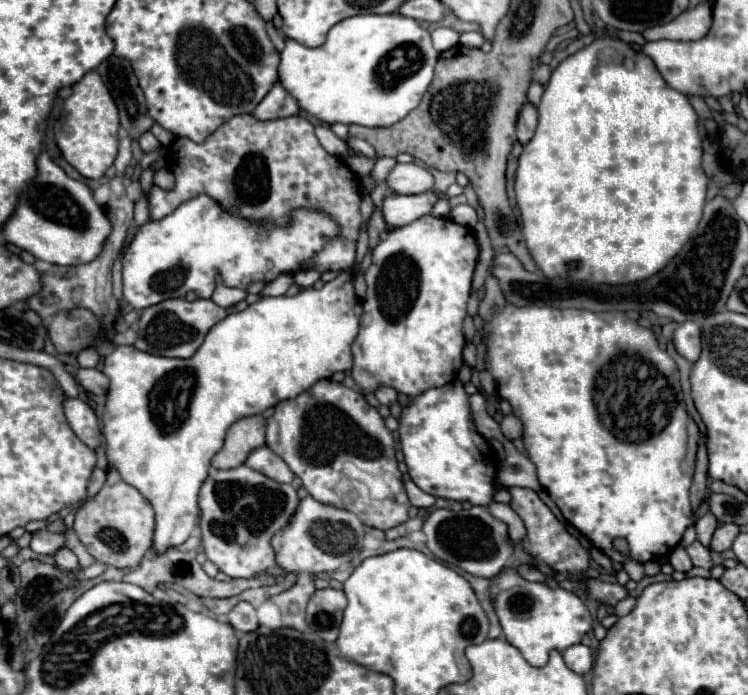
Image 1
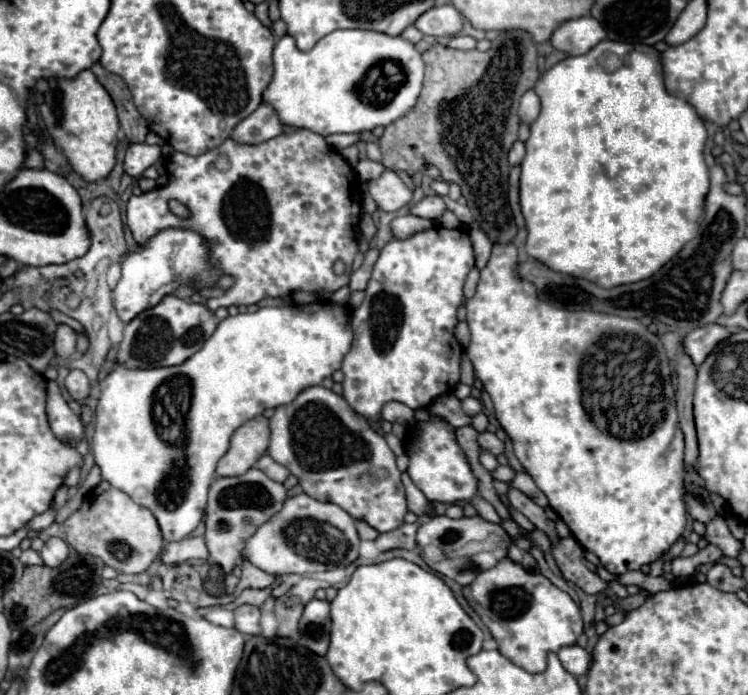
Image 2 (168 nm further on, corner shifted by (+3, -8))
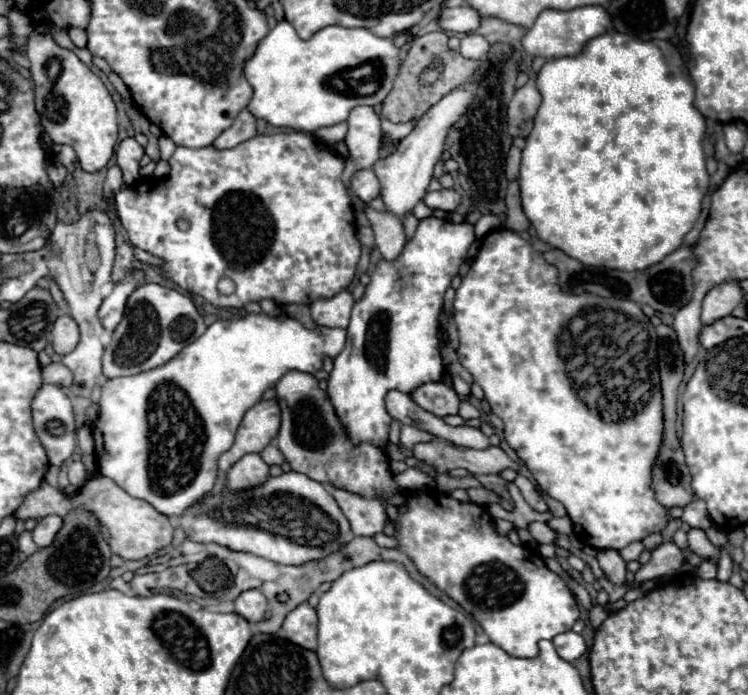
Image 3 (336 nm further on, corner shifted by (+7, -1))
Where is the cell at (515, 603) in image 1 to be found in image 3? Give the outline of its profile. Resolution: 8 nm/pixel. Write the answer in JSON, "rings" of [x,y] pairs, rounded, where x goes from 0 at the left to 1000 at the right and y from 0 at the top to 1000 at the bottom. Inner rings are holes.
{"rings":[[[584,705],[549,711],[544,717],[544,728],[547,734],[533,740],[531,751],[531,788],[541,794],[557,820],[571,829],[587,849],[592,849],[614,872],[632,883],[662,929],[672,932],[689,947],[715,947],[721,941],[721,921],[739,921],[739,915],[766,904],[769,892],[774,889],[774,875],[755,837],[742,823],[737,823],[723,803],[710,800],[699,786],[689,786],[680,780],[680,774],[667,771],[648,728],[632,722],[622,725]]]}

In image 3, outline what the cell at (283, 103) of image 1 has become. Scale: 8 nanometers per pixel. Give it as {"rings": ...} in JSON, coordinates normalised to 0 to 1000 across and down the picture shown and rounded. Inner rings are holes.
{"rings":[[[325,158],[314,170],[314,176],[290,196],[285,207],[298,216],[298,213],[311,213],[328,201],[336,201],[338,196],[344,196],[344,170],[333,158]]]}

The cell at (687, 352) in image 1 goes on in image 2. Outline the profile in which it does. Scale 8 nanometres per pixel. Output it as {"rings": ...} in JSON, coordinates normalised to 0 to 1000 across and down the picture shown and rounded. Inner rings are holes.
{"rings":[[[953,465],[953,468],[934,471],[932,476],[921,476],[913,488],[913,496],[916,496],[918,511],[934,528],[943,519],[943,514],[948,511],[948,505],[953,505],[953,499],[959,499],[959,494],[969,491],[975,482],[977,476],[972,471]]]}

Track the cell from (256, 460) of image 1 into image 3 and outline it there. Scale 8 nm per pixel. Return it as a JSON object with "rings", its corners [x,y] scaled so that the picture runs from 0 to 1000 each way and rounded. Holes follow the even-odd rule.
{"rings":[[[360,639],[360,642],[349,650],[349,659],[352,659],[354,668],[360,668],[360,671],[362,671],[362,668],[373,668],[373,671],[376,671],[376,668],[381,665],[378,656],[376,656],[376,650],[373,650],[373,645],[370,645],[368,639]]]}

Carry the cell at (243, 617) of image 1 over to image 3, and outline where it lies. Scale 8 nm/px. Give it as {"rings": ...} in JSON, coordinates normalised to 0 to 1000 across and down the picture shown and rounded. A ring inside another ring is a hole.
{"rings":[[[330,849],[320,855],[314,863],[314,881],[325,886],[330,895],[349,895],[357,878],[357,860],[349,855],[349,849]]]}

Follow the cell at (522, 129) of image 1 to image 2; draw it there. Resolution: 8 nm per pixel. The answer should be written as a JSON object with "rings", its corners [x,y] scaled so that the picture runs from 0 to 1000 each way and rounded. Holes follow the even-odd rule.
{"rings":[[[689,203],[686,212],[683,212],[683,217],[680,217],[680,235],[683,237],[694,237],[699,232],[699,226],[702,226],[702,206]]]}

